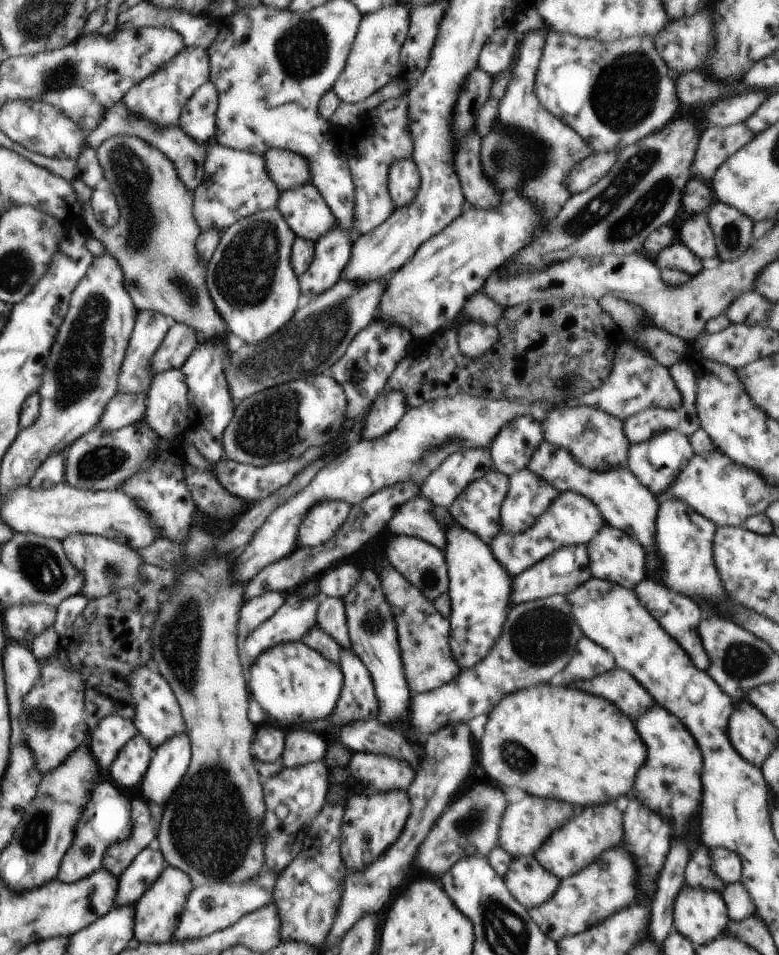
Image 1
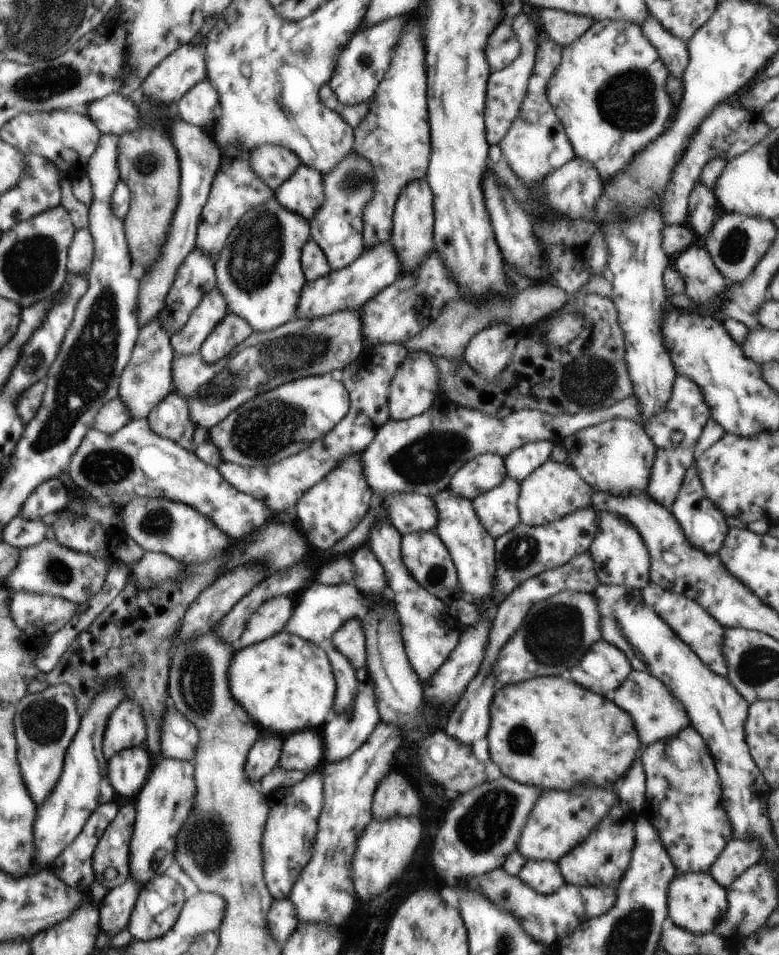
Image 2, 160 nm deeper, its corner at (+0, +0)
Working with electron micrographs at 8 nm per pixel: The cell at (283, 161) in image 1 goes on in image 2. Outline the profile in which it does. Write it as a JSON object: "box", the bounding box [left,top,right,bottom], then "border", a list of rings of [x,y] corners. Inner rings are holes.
{"box":[250,144,302,192],"border":[[[264,144],[256,148],[250,156],[252,170],[261,178],[274,192],[281,184],[301,165],[302,161],[295,152],[290,152],[284,146],[276,144]]]}

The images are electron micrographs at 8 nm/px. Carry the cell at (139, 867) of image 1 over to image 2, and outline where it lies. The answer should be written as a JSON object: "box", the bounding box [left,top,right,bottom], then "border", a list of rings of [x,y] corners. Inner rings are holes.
{"box":[99,878,141,937],"border":[[[132,878],[106,892],[99,906],[99,928],[102,933],[114,937],[129,925],[129,920],[141,886]]]}

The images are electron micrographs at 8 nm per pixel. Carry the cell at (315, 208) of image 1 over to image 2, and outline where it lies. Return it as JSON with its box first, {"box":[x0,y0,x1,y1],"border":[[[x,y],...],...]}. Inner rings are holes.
{"box":[274,163,324,221],"border":[[[301,163],[274,194],[284,208],[311,221],[324,200],[323,176],[316,168]]]}

